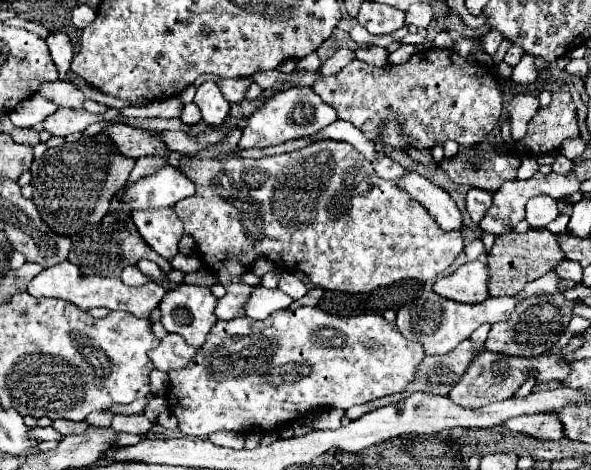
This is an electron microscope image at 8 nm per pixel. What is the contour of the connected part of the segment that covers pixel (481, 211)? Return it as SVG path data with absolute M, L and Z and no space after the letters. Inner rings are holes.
M471 188L465 194L465 206L467 206L467 212L469 212L473 222L479 222L485 216L485 212L491 206L491 198L493 198L491 192L479 190L479 188Z

